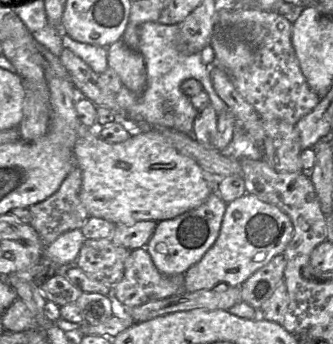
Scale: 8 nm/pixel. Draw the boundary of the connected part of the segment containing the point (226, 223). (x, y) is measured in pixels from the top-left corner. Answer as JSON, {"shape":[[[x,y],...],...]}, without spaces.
{"shape":[[[245,193],[243,196],[226,203],[217,240],[203,257],[185,273],[185,292],[211,290],[215,288],[241,286],[252,274],[268,264],[276,255],[282,254],[292,239],[293,223],[288,215],[275,205],[266,203],[256,196]]]}

